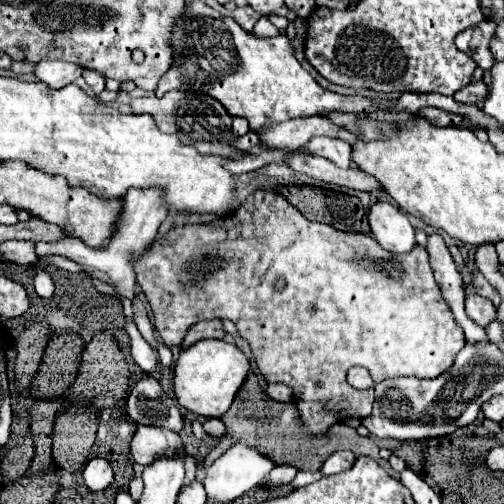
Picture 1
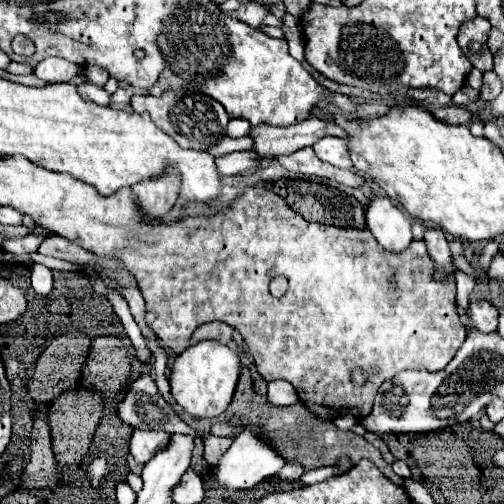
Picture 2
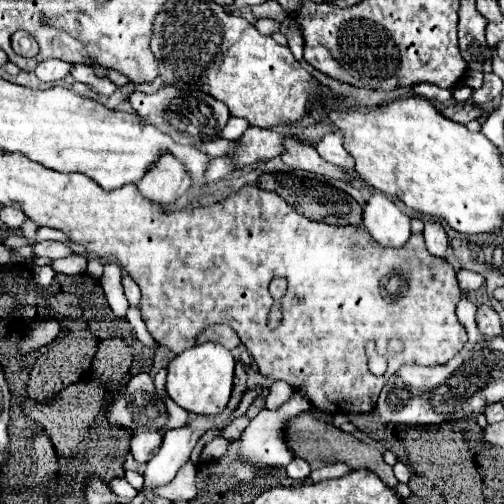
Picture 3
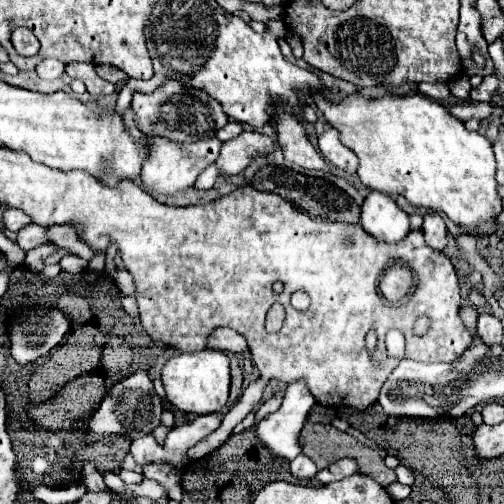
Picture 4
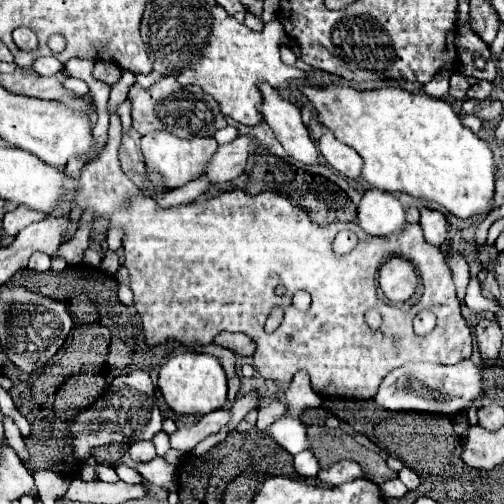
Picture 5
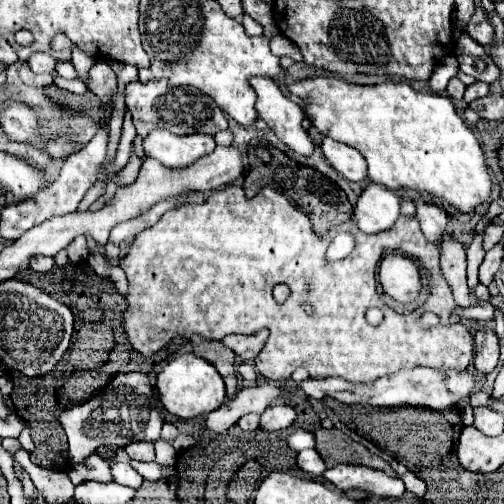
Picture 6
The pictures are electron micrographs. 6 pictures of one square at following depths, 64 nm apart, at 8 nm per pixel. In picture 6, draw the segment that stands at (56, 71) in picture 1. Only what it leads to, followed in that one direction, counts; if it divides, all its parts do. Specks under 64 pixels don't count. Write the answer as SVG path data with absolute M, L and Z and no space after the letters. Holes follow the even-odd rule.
M36 52L30 60L28 60L28 64L30 64L30 68L32 68L32 72L36 72L36 74L54 74L54 70L56 70L56 60L50 56L50 54L40 54L40 52Z

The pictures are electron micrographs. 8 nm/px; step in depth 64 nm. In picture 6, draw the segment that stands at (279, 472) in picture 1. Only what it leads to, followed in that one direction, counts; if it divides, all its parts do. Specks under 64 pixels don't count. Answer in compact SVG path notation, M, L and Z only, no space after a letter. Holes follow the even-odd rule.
M316 450L298 452L296 464L298 464L300 470L304 470L304 472L310 474L310 476L320 476L320 474L326 470L326 466L324 466L324 462L322 462L322 458L318 456Z

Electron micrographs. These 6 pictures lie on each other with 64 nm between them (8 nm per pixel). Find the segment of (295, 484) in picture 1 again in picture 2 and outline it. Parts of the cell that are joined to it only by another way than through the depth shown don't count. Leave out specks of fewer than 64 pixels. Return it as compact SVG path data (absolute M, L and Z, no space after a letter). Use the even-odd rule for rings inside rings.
M328 466L328 468L320 468L320 470L306 470L302 476L300 476L300 484L304 484L304 486L308 486L308 484L316 484L316 482L322 482L322 480L326 480L326 478L330 478L330 476L334 476L334 474L340 474L336 468L332 468L332 466Z

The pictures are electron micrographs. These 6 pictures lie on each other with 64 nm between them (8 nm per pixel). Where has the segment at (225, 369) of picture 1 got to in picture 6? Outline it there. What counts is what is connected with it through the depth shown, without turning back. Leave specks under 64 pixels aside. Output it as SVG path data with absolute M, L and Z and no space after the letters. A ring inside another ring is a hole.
M182 354L182 356L174 358L172 362L168 362L164 366L164 370L158 374L156 388L158 388L164 408L170 414L184 418L184 420L200 416L200 414L208 414L208 412L220 408L226 398L226 388L224 388L224 380L222 380L220 372L214 368L214 364L210 364L208 360L198 358L194 354Z

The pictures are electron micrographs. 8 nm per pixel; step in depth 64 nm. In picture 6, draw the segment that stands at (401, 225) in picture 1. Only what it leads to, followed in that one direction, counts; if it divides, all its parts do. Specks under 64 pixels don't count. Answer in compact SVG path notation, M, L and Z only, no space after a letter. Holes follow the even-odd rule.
M370 184L354 206L356 226L366 234L390 230L400 218L400 198L378 184Z

